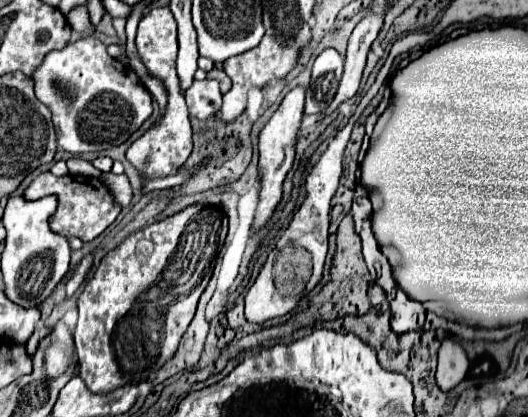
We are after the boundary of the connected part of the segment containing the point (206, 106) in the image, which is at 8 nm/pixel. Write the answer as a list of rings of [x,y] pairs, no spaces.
[[[203,79],[193,81],[193,85],[185,93],[189,115],[197,119],[207,119],[215,115],[221,109],[221,93],[219,93],[219,81]]]

